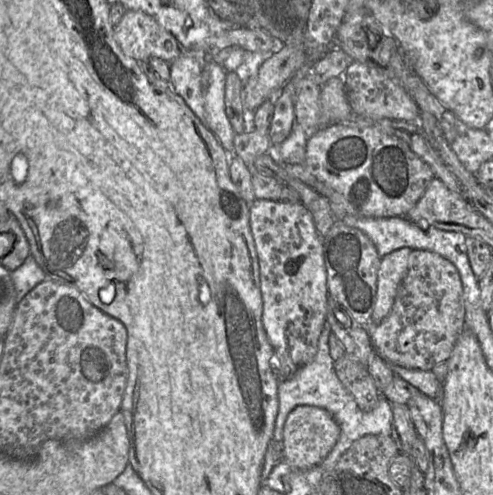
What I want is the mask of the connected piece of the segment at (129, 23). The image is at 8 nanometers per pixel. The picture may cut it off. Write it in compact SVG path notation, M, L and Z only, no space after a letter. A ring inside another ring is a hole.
M141 11L124 12L114 28L114 39L127 57L139 63L152 57L172 63L181 53L175 37Z

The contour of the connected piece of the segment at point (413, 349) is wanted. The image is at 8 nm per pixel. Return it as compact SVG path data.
M412 250L408 258L407 273L398 287L392 308L370 336L373 350L388 364L431 371L451 356L457 338L465 329L464 316L463 288L457 268L434 252Z

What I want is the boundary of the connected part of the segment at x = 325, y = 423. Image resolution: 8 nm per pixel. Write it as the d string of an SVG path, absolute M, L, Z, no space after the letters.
M298 405L288 414L283 426L282 458L290 466L308 469L320 464L335 446L340 428L334 418L324 409Z

